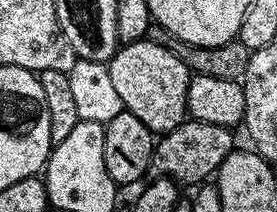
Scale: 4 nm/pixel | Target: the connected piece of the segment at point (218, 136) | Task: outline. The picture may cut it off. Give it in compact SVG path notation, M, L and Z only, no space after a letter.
M185 119L176 129L163 133L155 141L152 150L151 171L157 177L175 180L177 185L199 185L207 181L222 166L222 162L234 151L231 127L212 125L210 122Z

